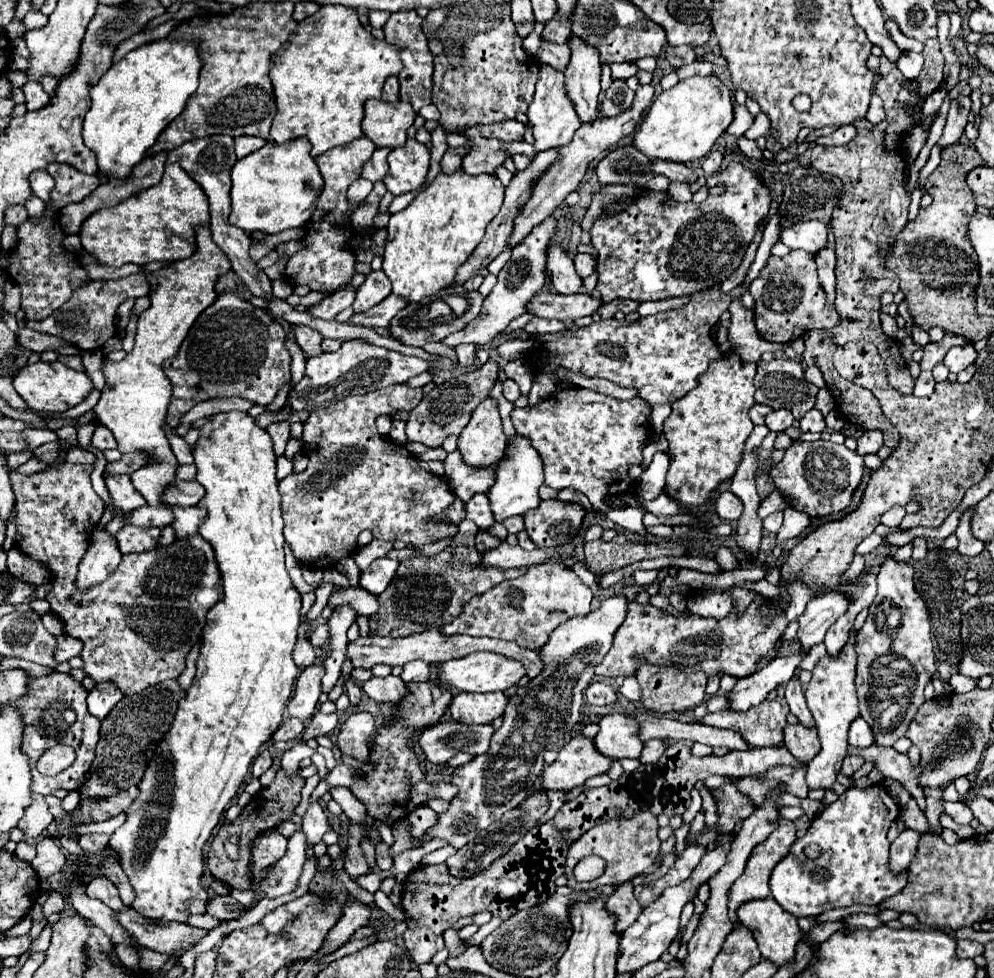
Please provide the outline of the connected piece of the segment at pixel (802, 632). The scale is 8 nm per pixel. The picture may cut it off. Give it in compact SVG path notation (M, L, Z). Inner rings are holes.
M826 593L814 597L804 615L798 619L800 629L798 629L798 641L802 643L802 649L810 649L816 643L824 641L824 635L828 627L846 613L850 605L850 599L846 599L842 593Z

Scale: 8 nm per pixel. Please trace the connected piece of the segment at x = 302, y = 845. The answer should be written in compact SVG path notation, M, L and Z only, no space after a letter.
M298 831L288 839L288 851L276 863L276 869L262 881L260 885L262 891L266 891L268 897L278 897L294 891L304 861L306 861L306 837L302 831Z

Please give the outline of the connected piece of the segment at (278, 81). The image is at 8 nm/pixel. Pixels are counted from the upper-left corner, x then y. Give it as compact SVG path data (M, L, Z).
M322 5L316 15L310 15L308 19L298 23L290 39L272 57L268 75L272 79L276 115L272 119L268 141L272 141L272 145L280 145L296 137L306 137L312 143L312 157L318 157L336 145L346 145L354 139L360 139L364 135L360 123L364 117L366 99L378 99L386 77L398 75L400 71L402 59L396 45L372 37L372 33L368 33L358 21L354 9L344 5Z

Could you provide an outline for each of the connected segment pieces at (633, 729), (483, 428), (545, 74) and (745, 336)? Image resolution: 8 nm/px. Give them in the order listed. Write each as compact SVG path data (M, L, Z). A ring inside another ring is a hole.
M612 713L600 719L600 731L594 737L596 749L610 759L638 759L642 753L642 739L638 735L638 723L632 715Z
M490 395L478 403L470 423L458 437L458 451L464 463L476 469L484 469L500 461L506 451L506 437L502 431L502 419L498 413L498 401Z
M540 65L540 81L536 85L536 95L534 95L532 103L528 105L526 115L528 115L528 121L532 125L536 153L546 151L546 149L554 149L554 147L562 147L562 145L570 143L574 133L582 125L578 115L576 115L576 111L574 111L574 107L572 107L572 101L566 97L564 73L552 69L550 65Z
M740 297L738 299L732 299L730 307L730 327L728 327L728 333L730 333L730 341L734 343L734 353L738 353L742 357L742 361L758 361L760 355L764 351L782 351L782 345L778 343L768 343L764 341L758 333L756 333L756 327L754 327L754 313L748 313L742 303L740 303Z

